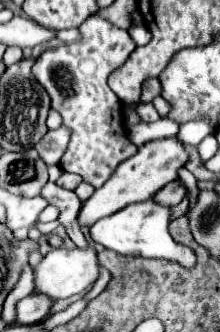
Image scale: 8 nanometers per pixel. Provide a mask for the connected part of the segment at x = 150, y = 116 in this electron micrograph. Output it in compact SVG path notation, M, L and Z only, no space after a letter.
M138 103L132 111L138 113L138 117L140 117L142 121L146 121L146 123L150 123L150 121L158 121L158 119L160 119L160 115L158 115L158 111L154 109L152 103Z

